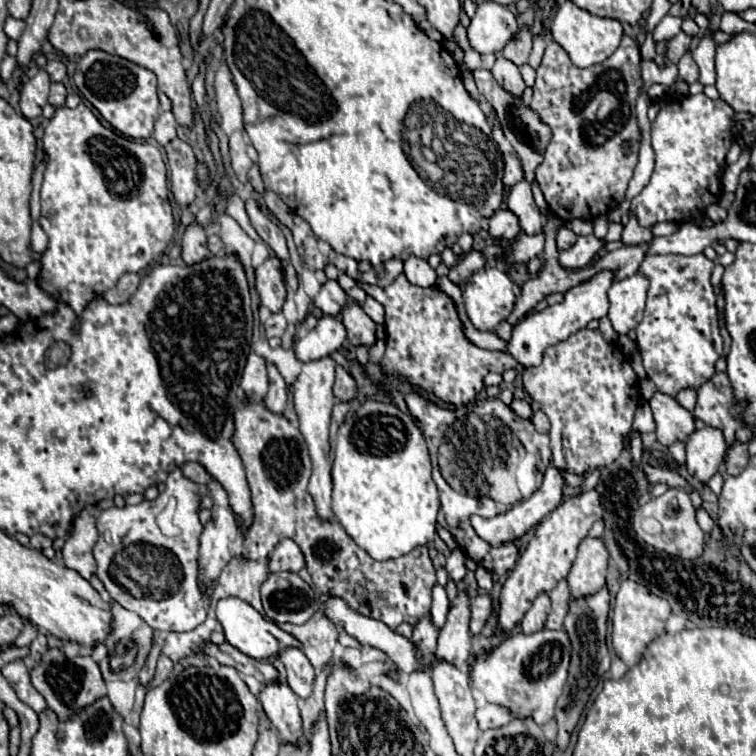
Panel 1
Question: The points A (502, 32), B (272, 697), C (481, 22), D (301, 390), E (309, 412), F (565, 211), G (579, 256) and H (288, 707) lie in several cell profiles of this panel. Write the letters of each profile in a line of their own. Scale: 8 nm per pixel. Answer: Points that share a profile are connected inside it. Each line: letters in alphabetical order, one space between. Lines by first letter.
A C
B H
D E
F
G

